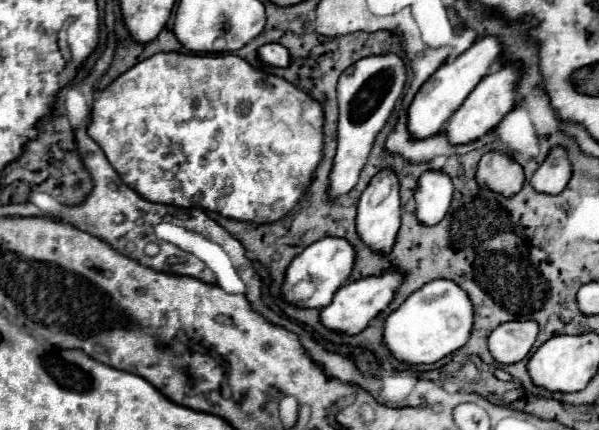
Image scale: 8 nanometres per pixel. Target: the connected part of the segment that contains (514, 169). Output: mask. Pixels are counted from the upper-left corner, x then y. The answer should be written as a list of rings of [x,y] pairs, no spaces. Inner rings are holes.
[[[491,150],[483,154],[477,176],[481,184],[487,184],[491,190],[501,192],[503,196],[513,196],[523,188],[525,172],[519,162],[515,162],[509,154]]]

